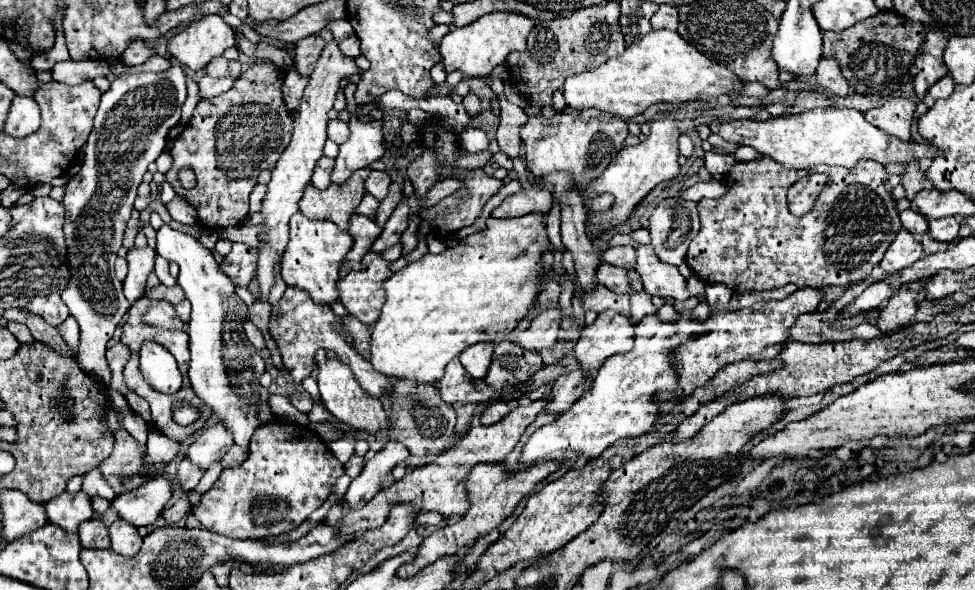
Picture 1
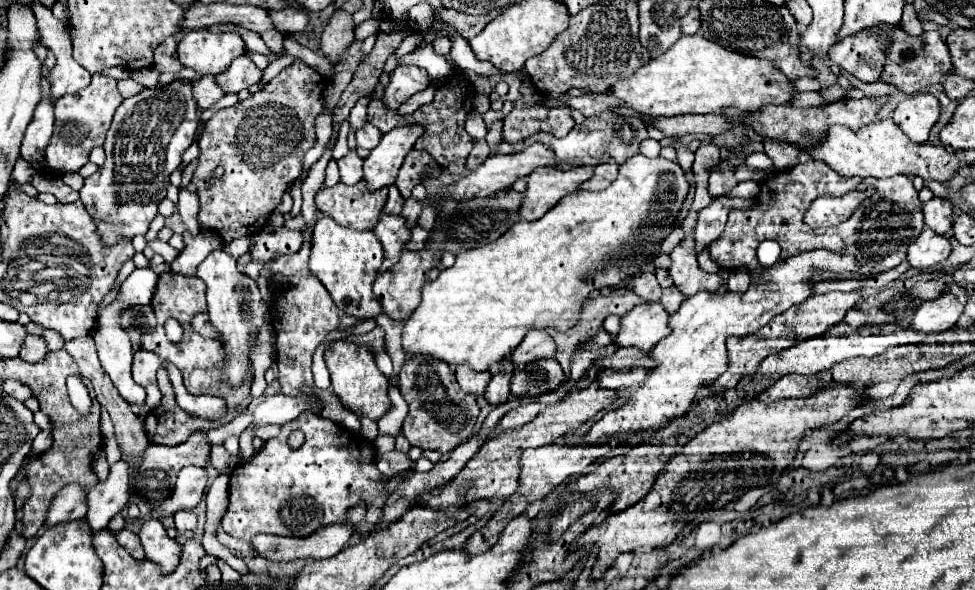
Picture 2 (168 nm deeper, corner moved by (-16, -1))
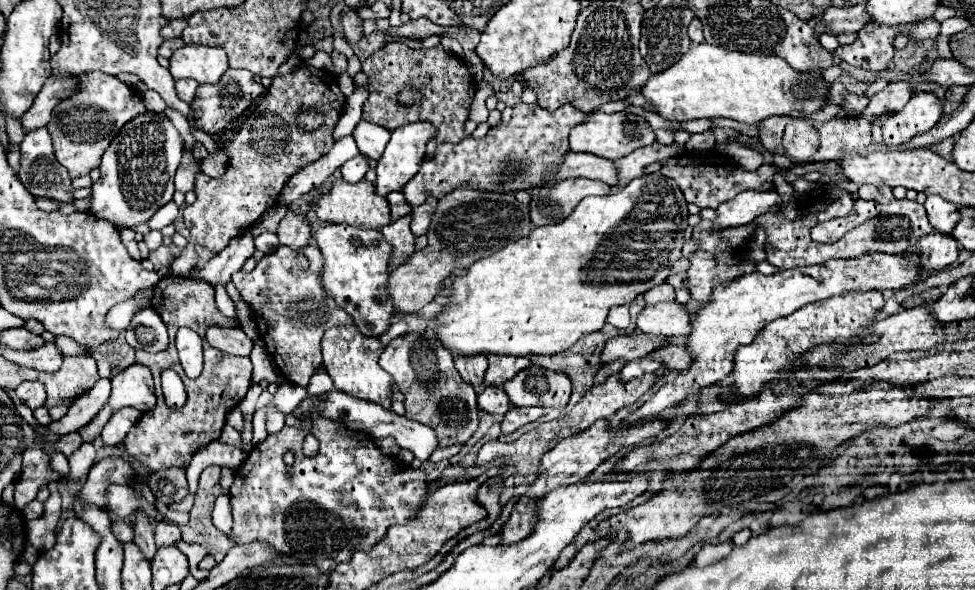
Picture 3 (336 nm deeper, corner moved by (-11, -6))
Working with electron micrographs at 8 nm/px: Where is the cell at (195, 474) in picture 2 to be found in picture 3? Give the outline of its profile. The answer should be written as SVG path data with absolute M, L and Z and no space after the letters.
M207 466L199 478L199 488L201 490L211 490L213 486L219 484L219 476L221 476L221 468L219 466Z

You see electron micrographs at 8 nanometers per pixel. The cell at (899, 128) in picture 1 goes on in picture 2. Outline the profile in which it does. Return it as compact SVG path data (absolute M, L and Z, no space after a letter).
M918 93L904 99L894 111L894 123L904 131L910 141L926 143L932 125L938 121L940 103L930 93Z

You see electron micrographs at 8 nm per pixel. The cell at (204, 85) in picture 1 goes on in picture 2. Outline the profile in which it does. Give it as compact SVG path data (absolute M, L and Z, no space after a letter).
M202 75L198 81L192 81L192 83L194 83L194 97L200 109L208 109L224 97L224 91L222 87L218 87L214 75Z

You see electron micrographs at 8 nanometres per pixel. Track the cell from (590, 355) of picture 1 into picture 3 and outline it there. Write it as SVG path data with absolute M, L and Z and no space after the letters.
M661 302L647 306L639 318L637 328L645 334L687 336L691 334L691 314L679 302Z

